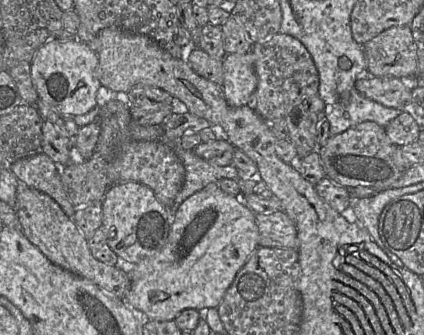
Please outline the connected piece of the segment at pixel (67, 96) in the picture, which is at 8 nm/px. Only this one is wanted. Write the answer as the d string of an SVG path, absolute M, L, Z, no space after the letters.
M51 39L44 43L31 61L31 76L39 99L54 106L61 113L69 116L83 115L96 105L96 95L102 86L97 77L98 54L81 41L60 41Z

